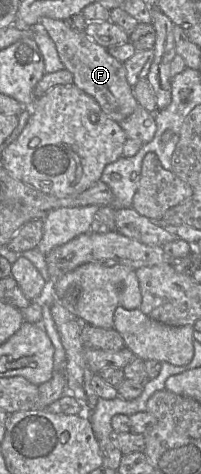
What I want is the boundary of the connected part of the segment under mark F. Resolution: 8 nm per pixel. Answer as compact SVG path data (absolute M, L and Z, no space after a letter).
M43 17L39 22L53 40L65 69L72 73L73 85L93 97L104 114L120 123L135 111L139 103L127 82L124 64L110 55L107 48L94 42L85 32L71 29L64 20Z

